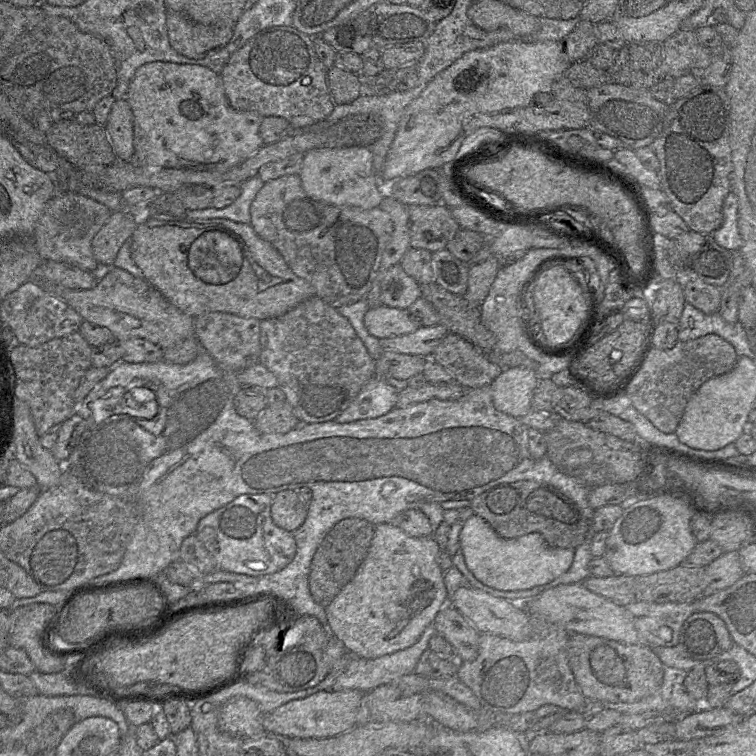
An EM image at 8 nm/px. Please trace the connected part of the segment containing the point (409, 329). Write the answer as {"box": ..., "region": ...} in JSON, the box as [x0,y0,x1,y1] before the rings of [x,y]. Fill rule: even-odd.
{"box":[364,305,420,339],"region":[[[380,305],[369,308],[364,316],[364,326],[370,335],[385,339],[413,333],[420,324],[407,310]]]}

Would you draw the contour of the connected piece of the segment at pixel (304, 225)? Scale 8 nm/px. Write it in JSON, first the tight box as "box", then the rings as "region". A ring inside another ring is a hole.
{"box":[250,175,393,309],"region":[[[285,175],[265,182],[251,204],[250,218],[254,231],[281,254],[292,272],[314,287],[315,297],[335,309],[367,300],[393,232],[391,217],[379,207],[362,209],[315,200],[304,191],[299,175]]]}

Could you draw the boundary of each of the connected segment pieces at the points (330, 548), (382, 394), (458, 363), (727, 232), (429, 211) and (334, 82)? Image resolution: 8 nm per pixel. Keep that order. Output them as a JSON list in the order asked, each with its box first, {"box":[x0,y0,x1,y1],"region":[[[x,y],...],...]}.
[{"box":[309,518,376,607],"region":[[[347,518],[338,522],[324,537],[311,562],[309,589],[313,599],[327,607],[353,579],[365,560],[376,526],[367,520]]]},{"box":[334,376,398,424],"region":[[[374,376],[334,421],[345,424],[381,417],[396,407],[398,393],[385,379]]]},{"box":[430,333,502,389],"region":[[[448,333],[434,349],[430,359],[442,366],[453,381],[465,389],[490,386],[502,372],[469,341],[452,333]]]},{"box":[712,191,742,252],"region":[[[731,191],[723,203],[723,223],[712,234],[714,241],[721,247],[740,252],[742,237],[738,227],[738,198]]]},{"box":[407,202,460,252],"region":[[[442,202],[407,207],[411,248],[425,249],[429,252],[444,249],[460,229],[451,216],[450,208]]]},{"box":[327,66,362,105],"region":[[[332,66],[328,70],[327,81],[335,105],[348,104],[362,94],[361,73],[355,74],[339,66]]]}]

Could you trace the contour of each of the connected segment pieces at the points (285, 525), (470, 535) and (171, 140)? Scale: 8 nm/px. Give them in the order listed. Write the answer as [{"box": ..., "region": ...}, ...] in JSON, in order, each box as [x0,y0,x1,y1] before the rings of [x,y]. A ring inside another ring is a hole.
[{"box":[271,490,308,532],"region":[[[295,490],[278,492],[271,505],[274,524],[288,532],[295,532],[306,520],[308,504],[304,503]]]},{"box":[459,514,575,591],"region":[[[475,514],[463,523],[459,540],[469,570],[482,583],[501,591],[526,590],[550,583],[570,568],[575,552],[571,548],[550,547],[539,533],[504,539]]]},{"box":[126,62,264,172],"region":[[[173,62],[144,64],[136,70],[126,100],[134,116],[133,161],[145,169],[224,172],[251,157],[264,145],[260,136],[262,117],[234,109],[226,97],[221,76],[208,67]]]}]

